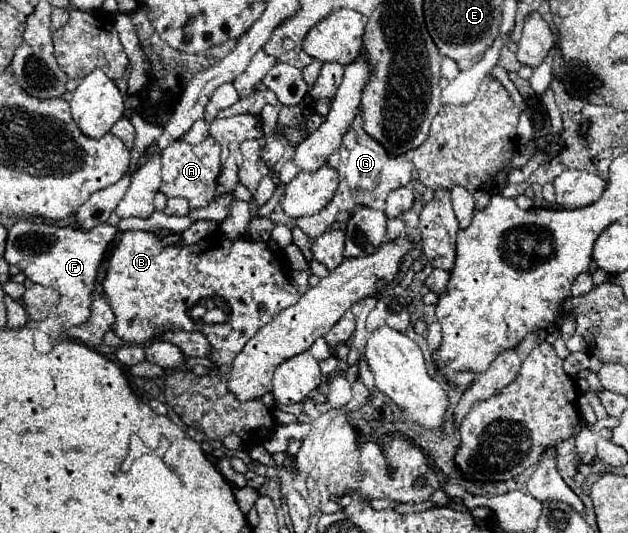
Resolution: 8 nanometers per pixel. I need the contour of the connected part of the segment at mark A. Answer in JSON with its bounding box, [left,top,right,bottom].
[161,137,221,209]

